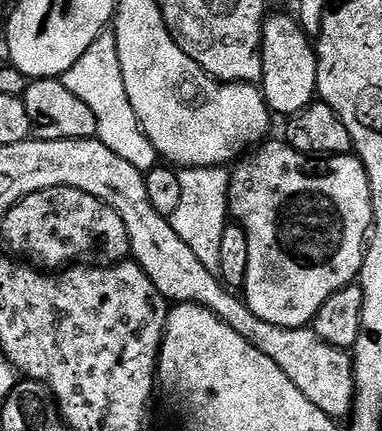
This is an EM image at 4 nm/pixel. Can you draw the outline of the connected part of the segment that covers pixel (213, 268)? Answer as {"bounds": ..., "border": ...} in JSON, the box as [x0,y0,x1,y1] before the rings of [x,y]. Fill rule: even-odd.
{"bounds":[168,167,230,273],"border":[[[225,167],[182,168],[180,178],[180,206],[168,219],[176,234],[209,272],[219,273],[222,236],[230,216],[230,172]]]}

